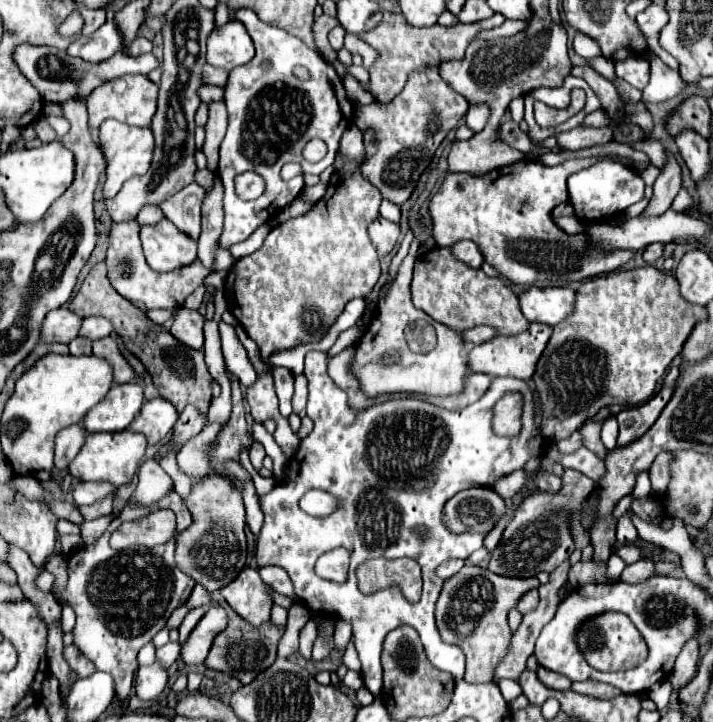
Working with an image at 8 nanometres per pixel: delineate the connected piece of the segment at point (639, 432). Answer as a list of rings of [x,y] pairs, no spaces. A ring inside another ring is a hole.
[[[678,380],[672,386],[664,384],[662,390],[652,400],[644,402],[642,406],[636,406],[636,408],[626,408],[616,414],[616,420],[620,424],[620,436],[618,436],[618,444],[616,444],[618,448],[632,444],[634,440],[638,440],[640,436],[644,436],[648,432],[648,428],[660,416],[662,408],[670,402],[676,386],[678,386]]]

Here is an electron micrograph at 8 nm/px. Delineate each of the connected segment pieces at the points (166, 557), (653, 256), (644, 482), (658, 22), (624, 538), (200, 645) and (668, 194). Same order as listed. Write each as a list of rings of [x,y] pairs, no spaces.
[[[172,492],[150,508],[138,508],[126,504],[126,508],[112,520],[108,530],[98,538],[96,544],[84,546],[68,556],[68,582],[64,590],[52,590],[62,606],[70,606],[76,612],[74,644],[94,662],[98,670],[112,672],[116,680],[116,696],[128,698],[138,670],[138,650],[150,642],[160,628],[166,626],[174,608],[182,606],[192,588],[194,580],[180,572],[174,564],[174,540],[152,548],[132,546],[126,550],[114,550],[108,544],[110,534],[126,520],[136,520],[140,512],[152,512],[158,508],[170,508],[178,520],[178,532],[192,524],[190,512],[182,498]]]
[[[660,242],[650,244],[650,246],[644,248],[644,260],[648,264],[654,264],[658,258],[662,258],[662,254],[664,254],[664,244],[660,244]]]
[[[644,470],[644,472],[640,472],[638,478],[636,478],[636,486],[634,486],[632,496],[634,496],[634,498],[642,498],[642,496],[646,496],[648,492],[650,492],[650,478],[648,478],[648,472]]]
[[[652,4],[650,8],[646,8],[644,12],[640,12],[636,16],[636,22],[638,22],[642,34],[648,40],[648,50],[654,52],[654,54],[658,54],[660,60],[664,60],[666,52],[660,50],[660,46],[658,46],[658,34],[668,24],[668,12],[666,12],[666,8],[660,6],[660,4]]]
[[[624,512],[618,520],[618,528],[616,528],[616,538],[620,544],[632,544],[638,540],[638,532],[630,520],[630,514]]]
[[[220,604],[210,606],[204,618],[196,624],[188,640],[182,644],[182,660],[186,664],[200,664],[206,660],[214,638],[228,626],[228,612]]]
[[[670,150],[666,152],[666,164],[660,172],[660,176],[654,182],[654,196],[648,204],[648,208],[642,214],[662,214],[664,210],[670,208],[674,196],[678,194],[678,190],[682,188],[682,172],[680,172],[680,164],[676,162],[674,154]]]

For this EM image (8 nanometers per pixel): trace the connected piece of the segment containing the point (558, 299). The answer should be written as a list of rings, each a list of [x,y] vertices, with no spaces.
[[[528,288],[520,296],[522,314],[528,322],[556,326],[574,314],[576,292],[572,288]]]

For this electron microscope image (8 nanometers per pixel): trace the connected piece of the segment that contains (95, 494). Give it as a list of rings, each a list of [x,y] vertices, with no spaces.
[[[74,482],[72,484],[72,498],[74,498],[76,506],[94,504],[114,492],[116,492],[116,488],[108,486],[108,482]]]

